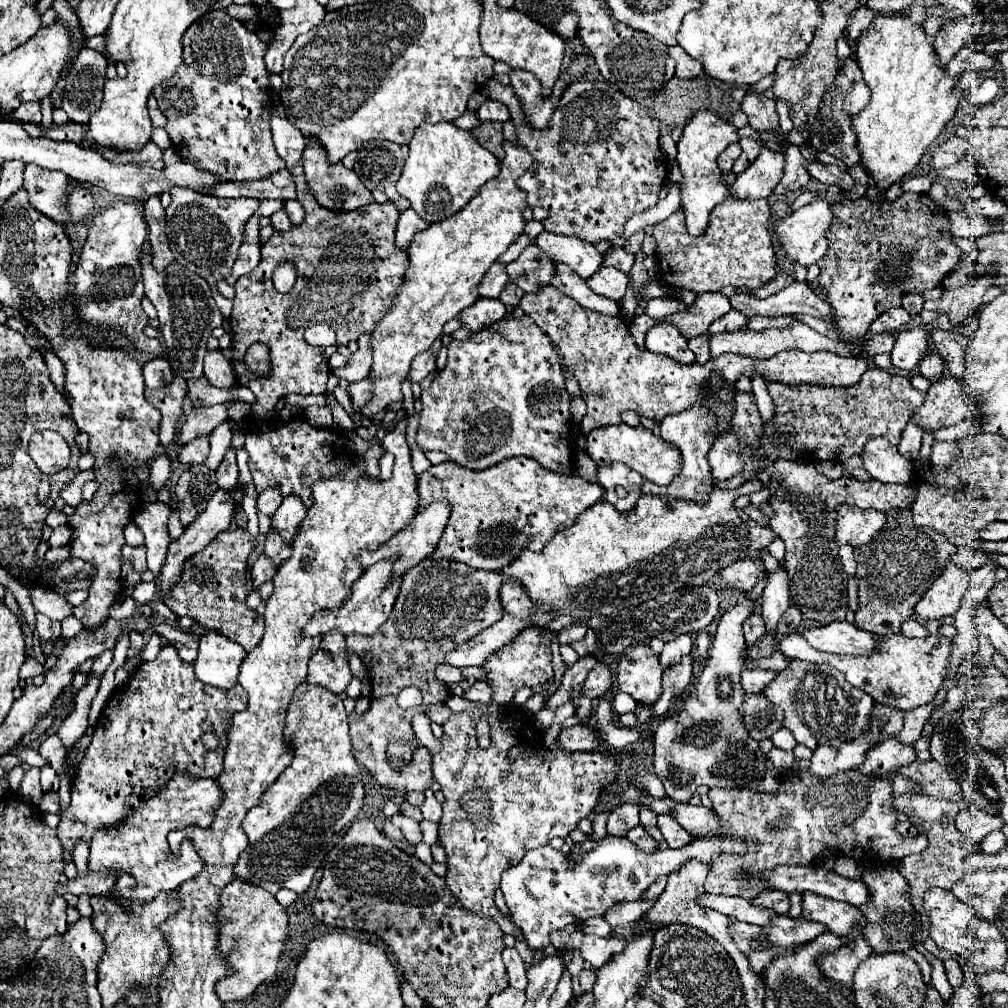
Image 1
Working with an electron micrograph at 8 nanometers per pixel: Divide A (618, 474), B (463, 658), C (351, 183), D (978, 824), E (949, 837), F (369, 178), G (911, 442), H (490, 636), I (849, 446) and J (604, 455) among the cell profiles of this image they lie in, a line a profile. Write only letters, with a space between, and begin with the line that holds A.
A
B H
C
D
E
F
G
I
J

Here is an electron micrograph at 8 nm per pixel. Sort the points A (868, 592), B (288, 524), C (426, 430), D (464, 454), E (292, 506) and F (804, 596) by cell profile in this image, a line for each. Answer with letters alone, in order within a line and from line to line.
A
B E
C D
F

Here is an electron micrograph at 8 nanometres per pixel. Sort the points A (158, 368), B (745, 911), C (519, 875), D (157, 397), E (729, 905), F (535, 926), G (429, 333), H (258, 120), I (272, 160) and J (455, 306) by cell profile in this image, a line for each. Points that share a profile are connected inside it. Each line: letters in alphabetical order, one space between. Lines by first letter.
A
B E
C F
D
G J
H I

